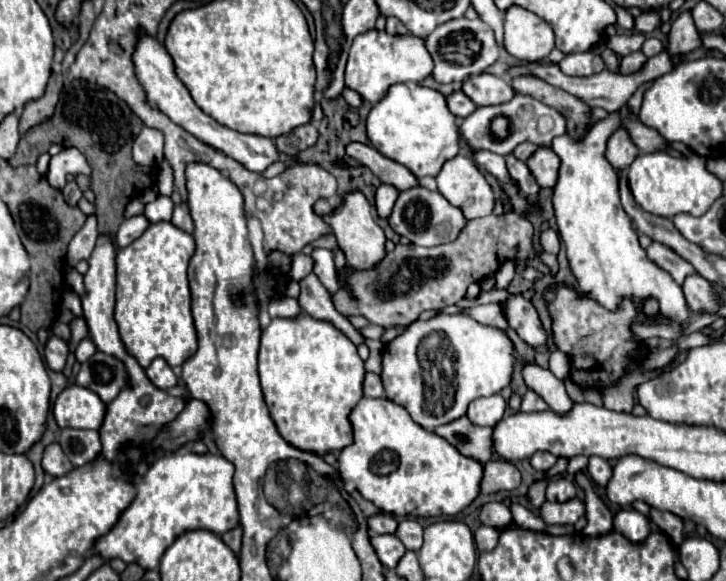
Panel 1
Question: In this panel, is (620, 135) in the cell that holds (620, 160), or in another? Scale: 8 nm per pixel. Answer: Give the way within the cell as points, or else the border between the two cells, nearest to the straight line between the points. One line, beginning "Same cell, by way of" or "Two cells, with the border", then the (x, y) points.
Same cell, by way of (615, 147)

